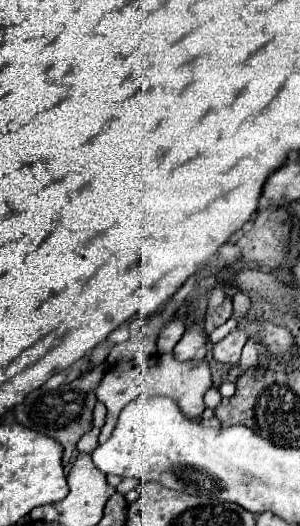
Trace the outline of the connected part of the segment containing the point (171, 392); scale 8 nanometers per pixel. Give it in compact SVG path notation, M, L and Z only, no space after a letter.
M170 352L168 354L156 354L148 360L146 368L140 368L140 366L132 366L128 368L126 364L118 364L114 368L110 368L100 386L96 388L96 396L100 402L106 404L108 408L108 414L106 414L106 424L102 426L102 432L98 436L98 444L106 442L116 426L116 420L122 412L122 406L126 406L130 400L134 400L136 396L140 394L152 394L152 396L158 396L158 394L166 394L168 398L176 400L180 410L186 412L188 418L198 418L202 412L204 412L204 392L208 390L208 386L212 384L212 376L210 376L210 368L206 364L206 360L188 360L188 362L180 362L176 360Z

